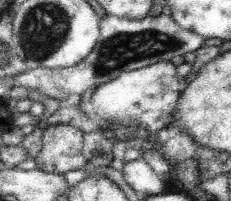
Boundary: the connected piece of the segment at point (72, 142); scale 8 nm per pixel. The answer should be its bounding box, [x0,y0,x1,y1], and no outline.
[34,124,87,174]

